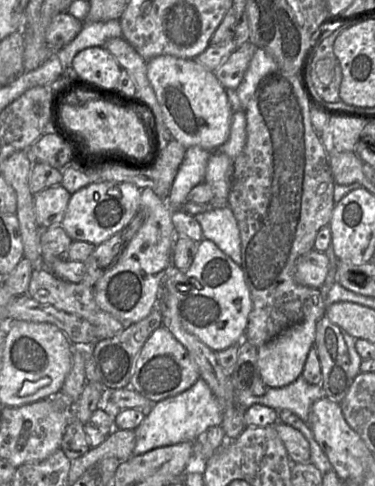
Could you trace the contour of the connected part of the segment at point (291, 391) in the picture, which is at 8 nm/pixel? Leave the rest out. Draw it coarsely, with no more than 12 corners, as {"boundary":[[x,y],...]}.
{"boundary":[[300,375],[291,384],[263,396],[237,392],[247,410],[261,404],[287,409],[308,422],[312,405],[326,397],[320,385]]}

